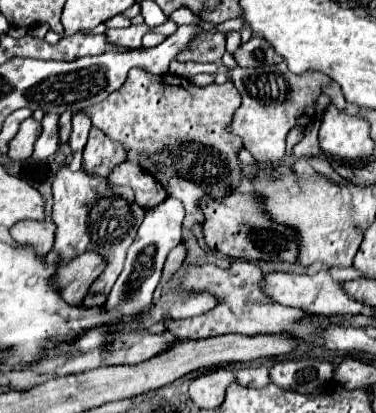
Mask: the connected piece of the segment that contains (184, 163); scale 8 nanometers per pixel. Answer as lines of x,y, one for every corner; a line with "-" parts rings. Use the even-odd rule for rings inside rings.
133,67
127,81
109,95
109,103
87,107
85,115
93,127
125,147
131,163
141,165
153,177
159,179
161,165
165,165
165,181
171,197
183,201
187,213
195,213
201,197
225,197
243,179
239,163
243,143
229,131
239,105
241,95
231,81
197,87
185,77
171,73
153,75

